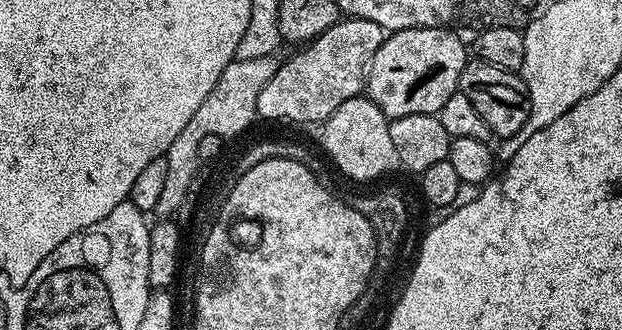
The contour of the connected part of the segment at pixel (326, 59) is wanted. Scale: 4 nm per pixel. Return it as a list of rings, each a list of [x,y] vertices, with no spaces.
[[[342,18],[330,30],[308,41],[262,86],[258,94],[257,117],[263,120],[289,120],[292,124],[316,124],[330,118],[347,99],[361,95],[366,88],[368,64],[386,33],[378,22],[366,18]]]

